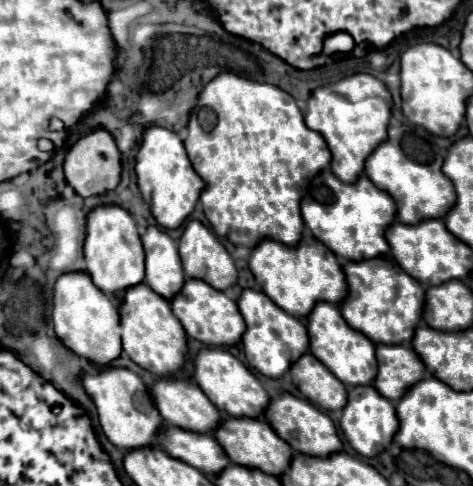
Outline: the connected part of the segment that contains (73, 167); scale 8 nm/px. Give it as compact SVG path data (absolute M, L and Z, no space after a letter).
M94 129L88 135L80 137L66 153L64 159L64 175L66 181L72 185L72 189L82 195L100 195L106 191L112 191L120 181L120 151L114 143L114 137L106 129Z

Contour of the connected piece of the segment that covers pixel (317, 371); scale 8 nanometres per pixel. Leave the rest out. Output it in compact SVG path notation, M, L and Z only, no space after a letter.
M304 353L290 365L292 383L300 393L322 409L342 409L346 405L346 387L338 377L330 373L312 353Z

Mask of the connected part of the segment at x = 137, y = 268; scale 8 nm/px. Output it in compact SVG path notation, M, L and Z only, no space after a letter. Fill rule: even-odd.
M98 205L86 215L84 259L88 273L98 289L120 301L124 289L142 283L144 279L144 249L132 215L118 205Z

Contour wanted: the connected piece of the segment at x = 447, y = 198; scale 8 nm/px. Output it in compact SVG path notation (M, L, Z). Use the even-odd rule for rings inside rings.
M406 125L400 127L392 127L388 129L388 139L384 143L380 143L366 159L366 167L364 173L368 175L368 179L382 191L386 191L398 209L398 221L400 223L420 223L424 219L442 219L444 213L448 213L448 209L452 207L452 201L456 201L456 193L452 193L452 183L448 181L448 177L444 177L440 165L444 155L434 157L432 163L418 163L406 157L406 153L402 151L402 137L406 133Z

